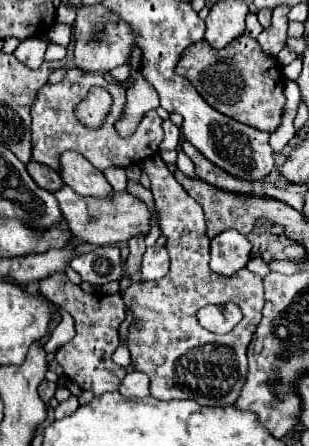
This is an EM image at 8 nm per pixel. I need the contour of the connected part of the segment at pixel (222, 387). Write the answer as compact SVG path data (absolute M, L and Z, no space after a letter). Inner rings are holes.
M155 154L143 160L143 170L151 180L151 192L155 198L155 206L161 212L161 232L167 236L167 250L171 254L171 268L169 274L161 280L151 282L135 282L123 292L125 310L131 312L133 320L127 326L127 336L121 340L129 348L131 364L135 370L143 370L149 376L149 390L151 396L157 400L195 400L201 406L233 406L239 398L239 392L245 384L247 376L247 346L251 336L261 320L263 310L263 278L243 268L231 278L223 278L209 268L209 236L205 234L205 218L201 206L183 190L183 186L171 176L165 162ZM235 302L243 310L243 320L223 336L211 334L197 322L197 310L207 304L225 304Z

